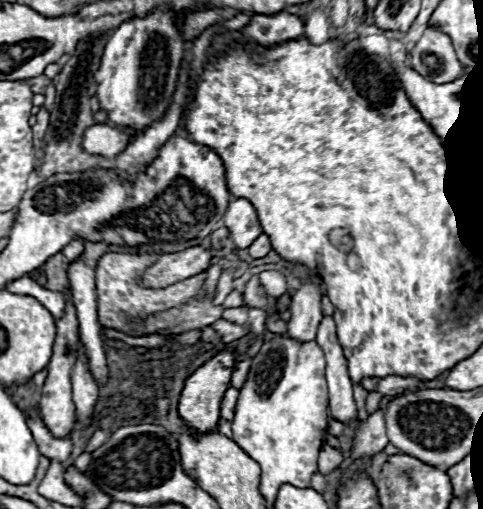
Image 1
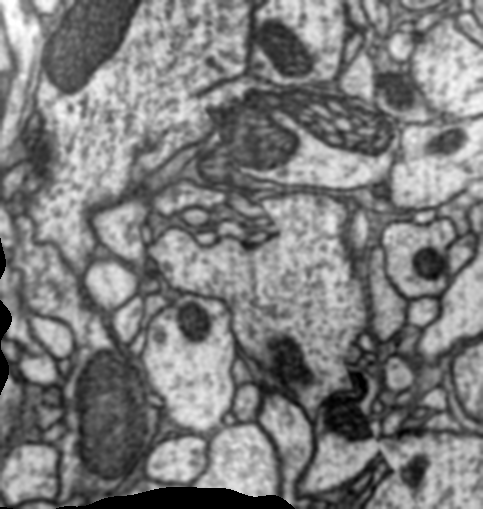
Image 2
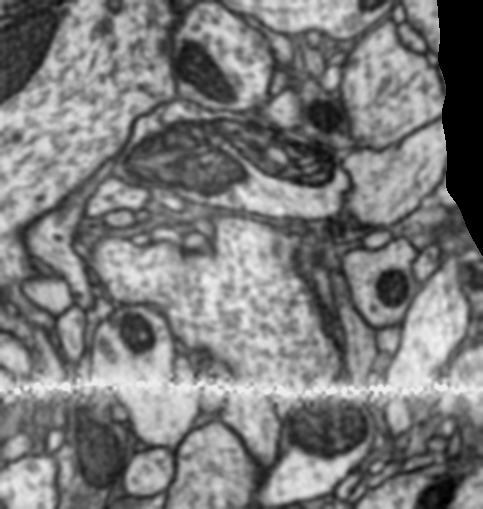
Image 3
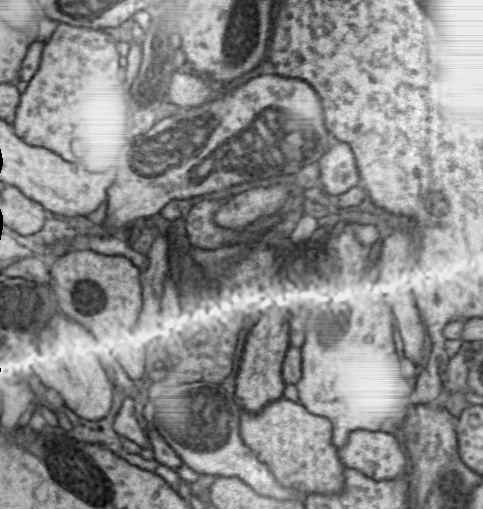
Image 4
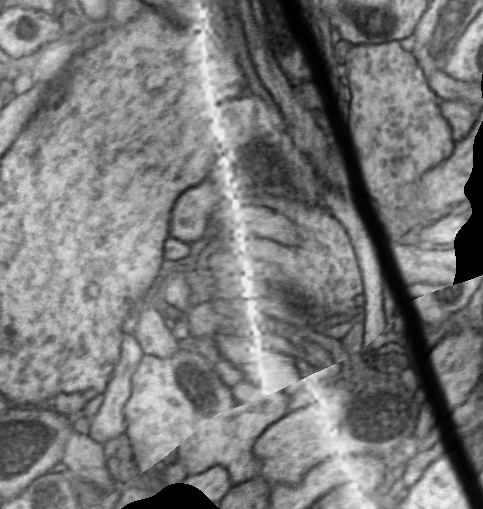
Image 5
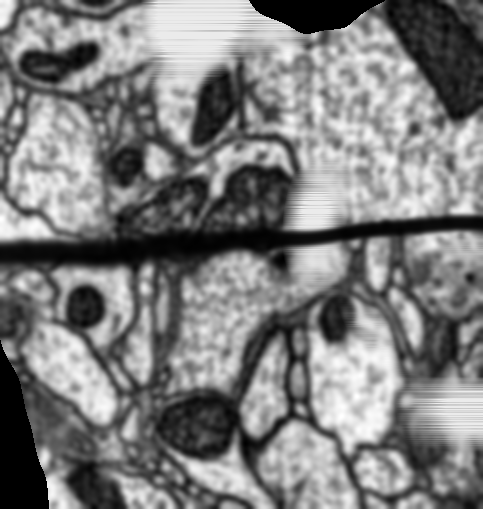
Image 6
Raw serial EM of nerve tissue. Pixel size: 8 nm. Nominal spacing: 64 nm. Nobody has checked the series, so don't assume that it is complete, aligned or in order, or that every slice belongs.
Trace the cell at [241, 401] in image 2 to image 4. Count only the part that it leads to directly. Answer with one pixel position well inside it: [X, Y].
[290, 370]

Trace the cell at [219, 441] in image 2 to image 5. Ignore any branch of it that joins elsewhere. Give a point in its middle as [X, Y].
[309, 434]

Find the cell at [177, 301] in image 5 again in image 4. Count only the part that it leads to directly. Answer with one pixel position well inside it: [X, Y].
[367, 235]

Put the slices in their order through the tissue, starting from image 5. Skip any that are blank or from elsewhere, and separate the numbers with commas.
5, 1, 4, 6, 3, 2

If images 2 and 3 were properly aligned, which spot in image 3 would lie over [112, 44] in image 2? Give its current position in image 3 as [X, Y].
[25, 77]

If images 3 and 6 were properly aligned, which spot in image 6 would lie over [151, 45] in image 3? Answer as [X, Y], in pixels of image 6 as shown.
[256, 68]

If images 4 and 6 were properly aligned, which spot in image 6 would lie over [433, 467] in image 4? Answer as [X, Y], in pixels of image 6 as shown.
[449, 482]

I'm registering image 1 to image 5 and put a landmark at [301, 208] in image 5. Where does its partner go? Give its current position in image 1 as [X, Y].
[143, 251]

